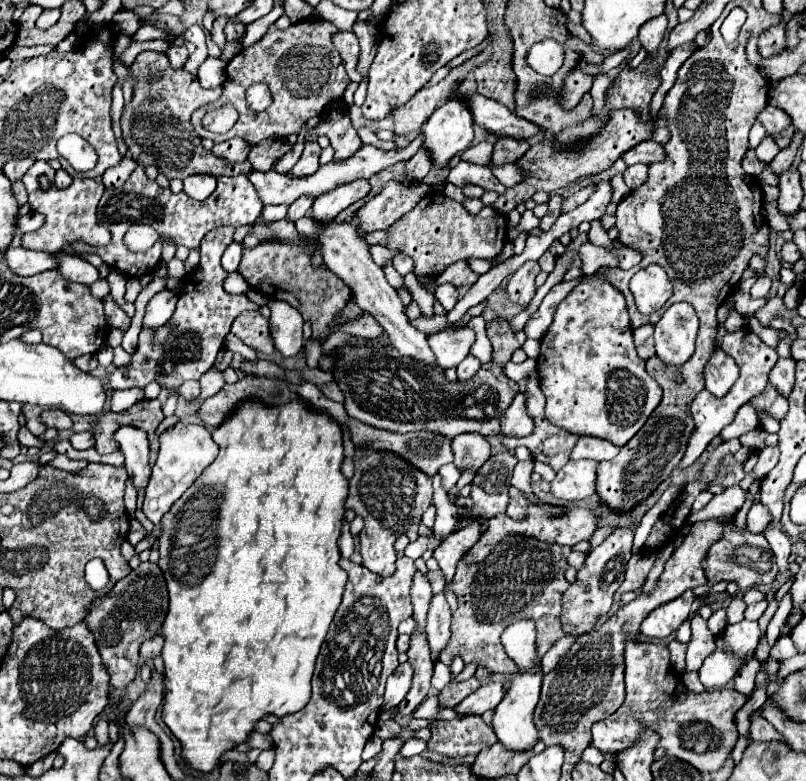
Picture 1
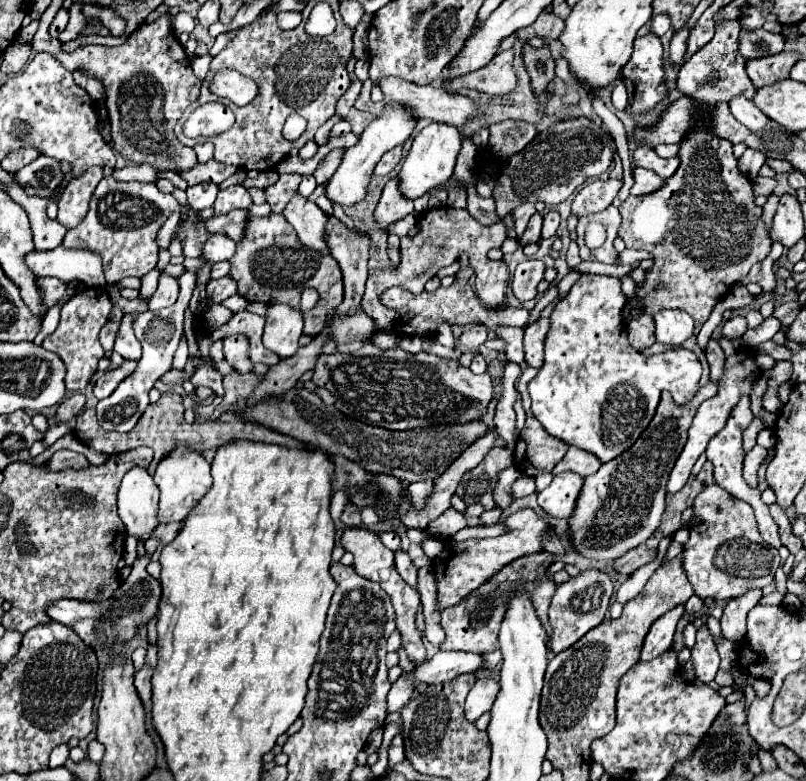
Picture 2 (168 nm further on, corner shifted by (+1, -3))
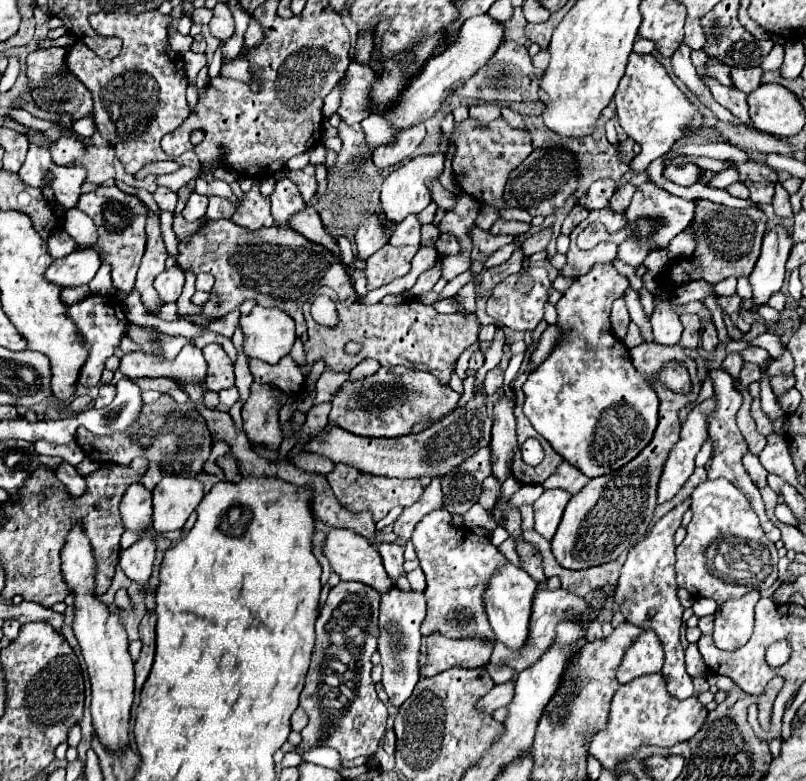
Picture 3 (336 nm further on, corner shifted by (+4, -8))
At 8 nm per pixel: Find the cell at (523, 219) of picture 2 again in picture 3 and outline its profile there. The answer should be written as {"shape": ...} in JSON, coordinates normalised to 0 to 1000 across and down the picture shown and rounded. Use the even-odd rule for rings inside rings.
{"shape":[[[623,151],[608,156],[605,161],[593,161],[588,154],[578,154],[573,159],[563,161],[563,182],[566,182],[566,200],[563,200],[563,225],[571,241],[596,256],[598,261],[618,264],[625,282],[645,282],[658,287],[660,277],[653,269],[643,266],[628,266],[620,261],[625,238],[630,230],[630,223],[635,215],[640,215],[658,195],[660,195],[660,179],[655,166],[640,166],[633,164]],[[618,259],[618,261],[615,261]]]}

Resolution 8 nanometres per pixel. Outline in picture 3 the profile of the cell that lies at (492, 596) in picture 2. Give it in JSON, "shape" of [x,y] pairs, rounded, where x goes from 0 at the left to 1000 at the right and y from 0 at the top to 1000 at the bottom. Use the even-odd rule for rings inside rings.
{"shape":[[[546,809],[529,814],[531,850],[524,855],[524,866],[541,866],[561,853],[596,855],[603,853],[613,832],[613,822],[603,817],[571,817],[558,819]]]}

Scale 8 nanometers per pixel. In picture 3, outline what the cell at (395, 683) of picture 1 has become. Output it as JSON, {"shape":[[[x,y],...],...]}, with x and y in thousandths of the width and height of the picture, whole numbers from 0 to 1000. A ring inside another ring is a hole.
{"shape":[[[603,850],[603,858],[608,863],[608,868],[615,873],[615,876],[623,876],[623,873],[630,873],[638,863],[635,855],[630,853],[610,853],[610,850]]]}

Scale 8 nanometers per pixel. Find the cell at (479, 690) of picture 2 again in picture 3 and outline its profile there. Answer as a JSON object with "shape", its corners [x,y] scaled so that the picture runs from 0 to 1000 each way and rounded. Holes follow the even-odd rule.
{"shape":[[[625,873],[625,876],[615,876],[603,891],[598,891],[591,901],[591,907],[596,912],[610,914],[613,909],[618,909],[620,904],[630,904],[638,894],[638,876],[635,873]]]}

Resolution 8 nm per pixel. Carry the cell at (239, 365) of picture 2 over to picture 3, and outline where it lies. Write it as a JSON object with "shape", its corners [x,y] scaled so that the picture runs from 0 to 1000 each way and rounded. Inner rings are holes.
{"shape":[[[258,440],[251,451],[258,464],[256,497],[266,502],[288,497],[290,494],[290,466],[285,456],[278,451],[278,446],[273,440]]]}

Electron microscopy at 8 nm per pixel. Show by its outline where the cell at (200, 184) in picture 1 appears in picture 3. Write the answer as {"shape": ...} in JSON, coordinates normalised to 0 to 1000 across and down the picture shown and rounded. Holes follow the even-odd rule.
{"shape":[[[238,246],[238,251],[231,259],[231,266],[226,269],[226,277],[233,284],[241,284],[241,282],[246,282],[246,279],[251,279],[256,274],[256,264],[258,264],[258,251]]]}

